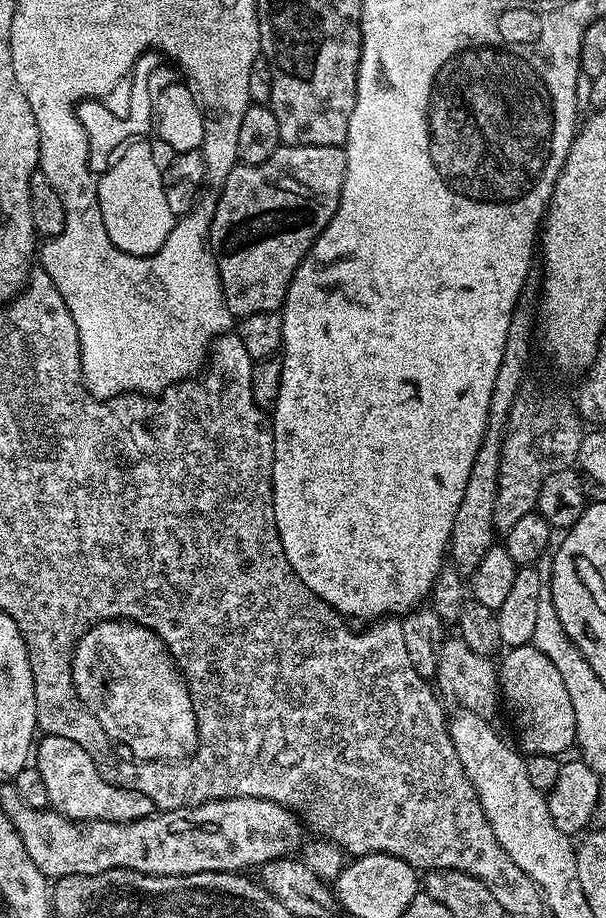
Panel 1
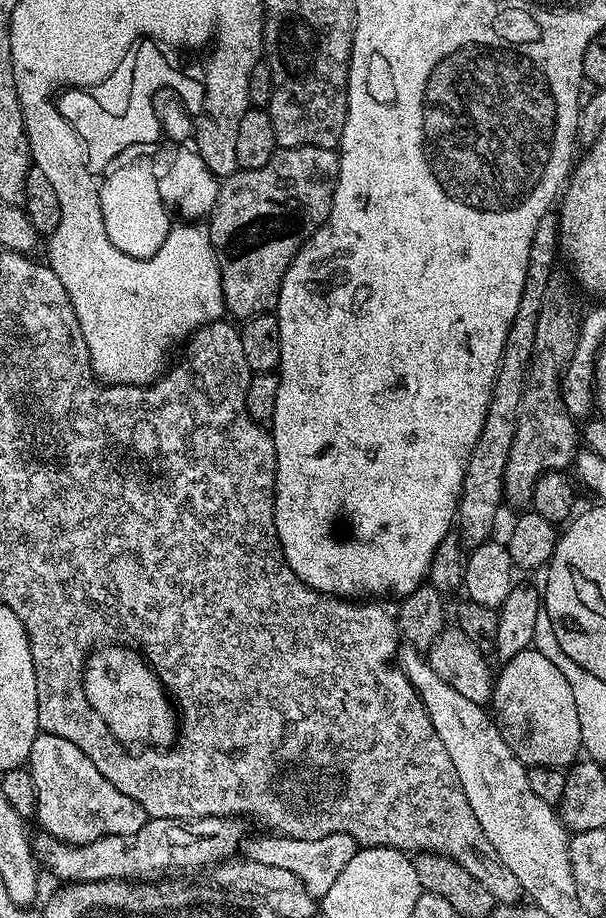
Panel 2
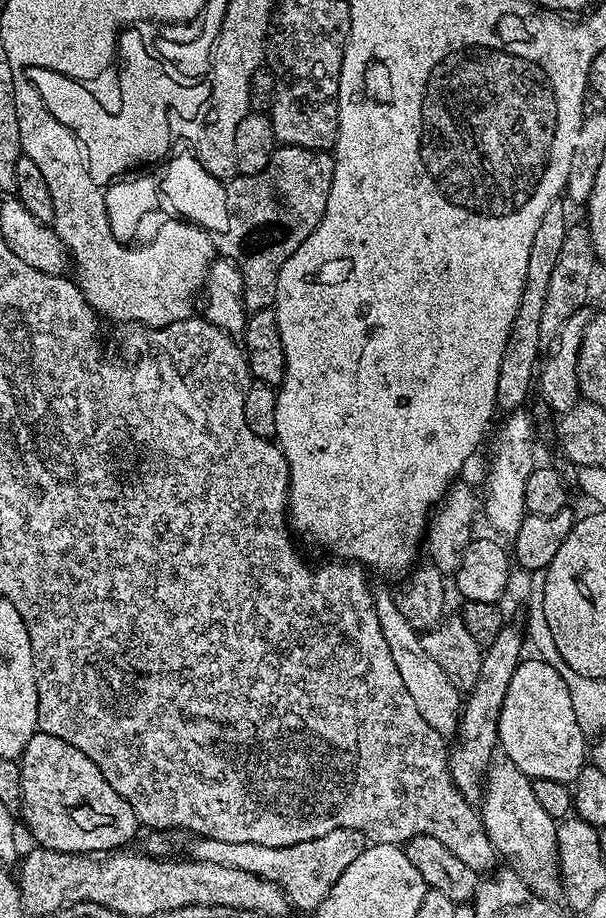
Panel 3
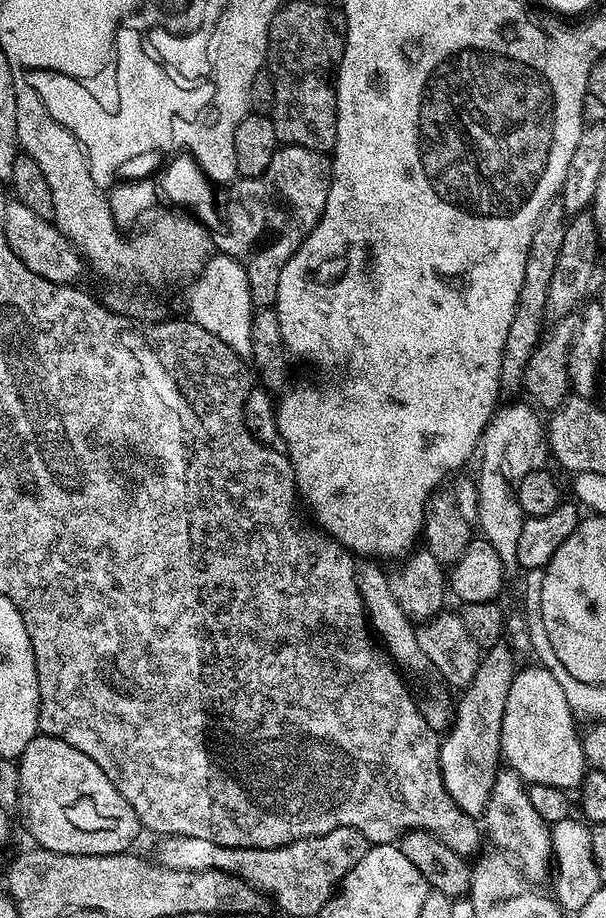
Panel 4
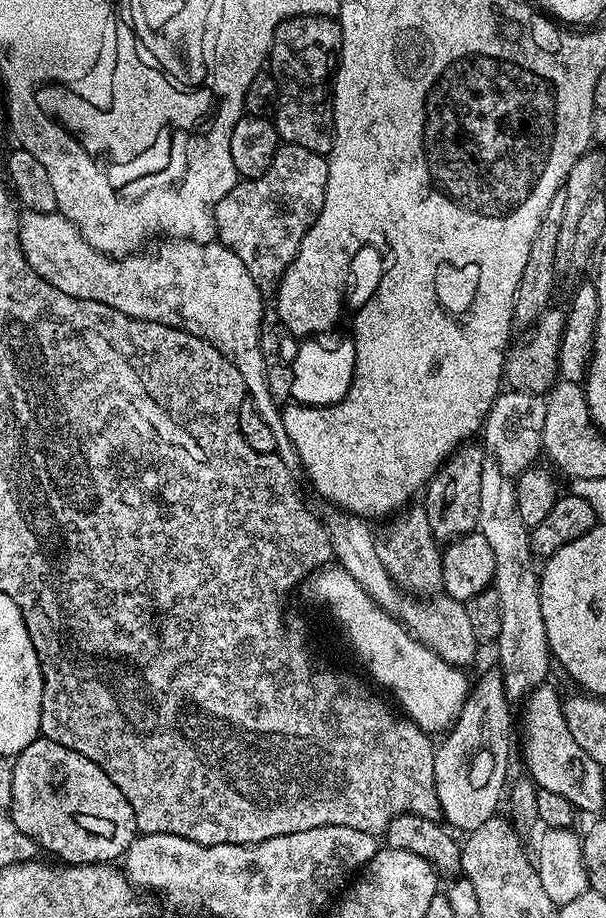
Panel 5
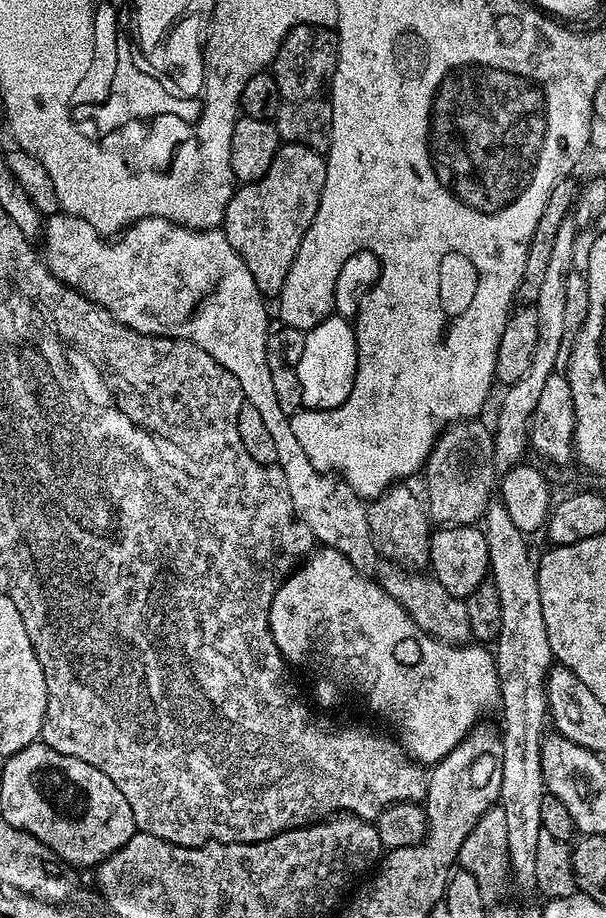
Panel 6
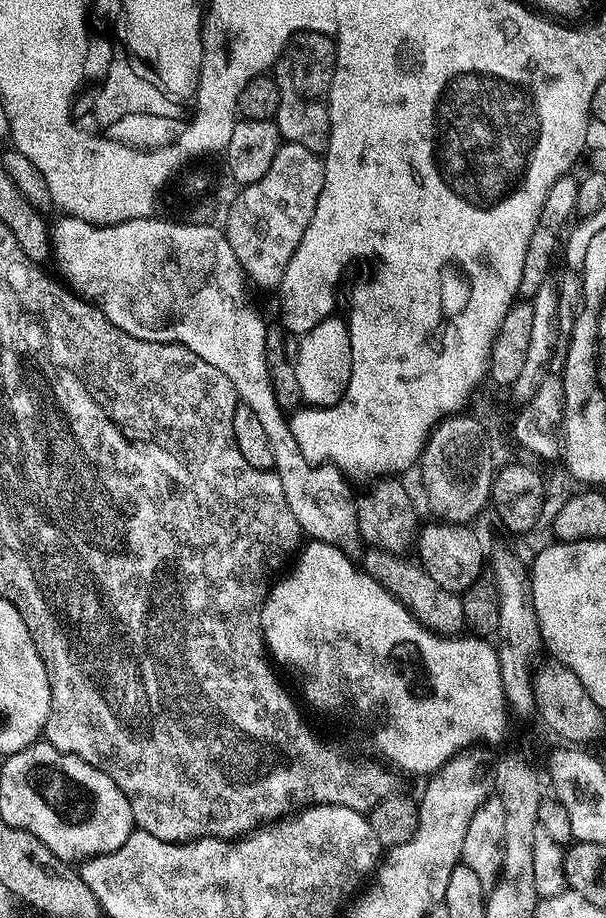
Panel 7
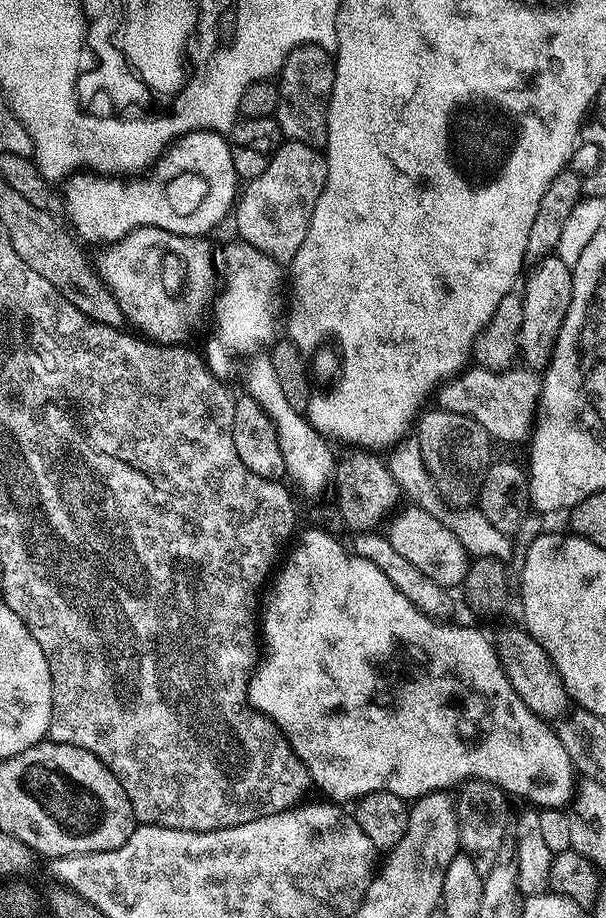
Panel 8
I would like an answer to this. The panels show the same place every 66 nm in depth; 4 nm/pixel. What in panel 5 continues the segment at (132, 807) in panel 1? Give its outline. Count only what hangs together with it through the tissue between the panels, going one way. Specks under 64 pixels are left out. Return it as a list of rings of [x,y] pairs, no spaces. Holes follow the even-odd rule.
[[[37,738],[15,757],[12,765],[14,770],[14,796],[10,815],[14,826],[22,830],[41,849],[53,852],[53,857],[67,864],[103,864],[116,862],[128,851],[132,841],[138,835],[136,815],[130,802],[110,782],[110,778],[90,758],[70,750],[53,740]]]

